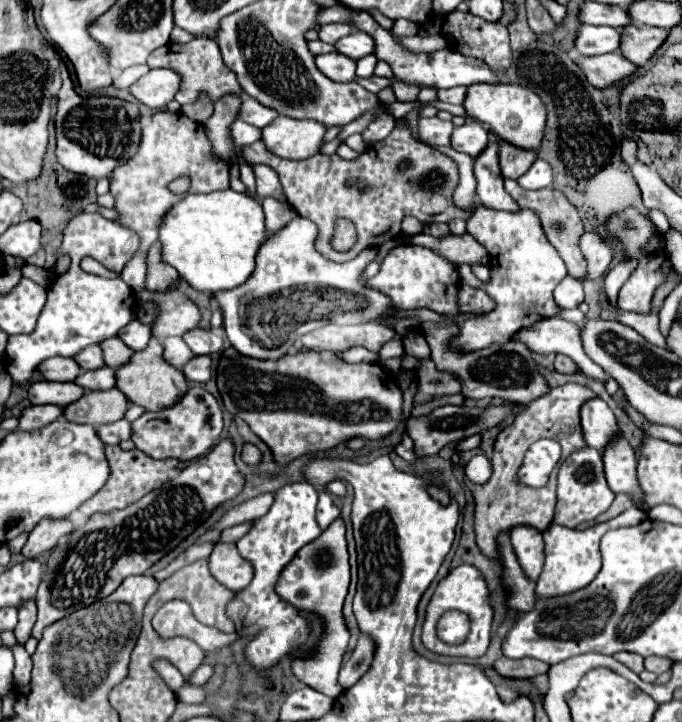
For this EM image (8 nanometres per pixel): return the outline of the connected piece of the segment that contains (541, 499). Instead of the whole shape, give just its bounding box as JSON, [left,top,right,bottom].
[470,384,596,560]

